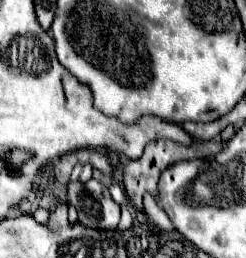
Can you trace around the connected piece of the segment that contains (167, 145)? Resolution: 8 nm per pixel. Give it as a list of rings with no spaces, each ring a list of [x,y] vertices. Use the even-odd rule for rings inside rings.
[[[155,139],[153,143],[149,143],[149,147],[145,147],[143,155],[139,159],[125,159],[125,155],[119,155],[119,169],[121,169],[121,181],[123,181],[123,187],[125,187],[125,193],[129,195],[131,203],[137,207],[137,211],[145,213],[145,207],[143,207],[143,197],[145,193],[153,195],[155,201],[159,203],[159,175],[173,163],[179,163],[179,161],[189,161],[189,159],[205,159],[205,157],[213,157],[215,151],[221,151],[221,141],[217,139],[209,139],[209,141],[203,141],[203,139],[193,139],[193,143],[189,147],[181,145],[181,143],[173,143],[173,141],[167,141],[167,139]]]

